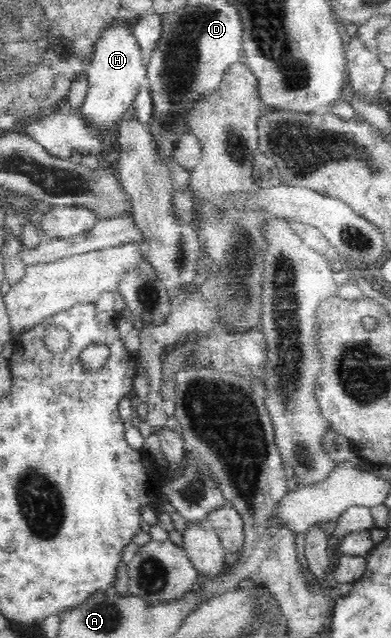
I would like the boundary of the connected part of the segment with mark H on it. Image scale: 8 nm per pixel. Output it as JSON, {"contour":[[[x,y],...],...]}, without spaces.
{"contour":[[[117,20],[107,31],[103,31],[99,42],[95,44],[95,52],[90,67],[86,70],[88,87],[83,104],[78,114],[90,127],[92,135],[98,139],[100,150],[98,156],[109,160],[113,152],[118,151],[118,137],[115,128],[124,121],[125,112],[132,108],[140,87],[147,81],[147,67],[143,63],[142,51],[129,30],[125,20]]]}

